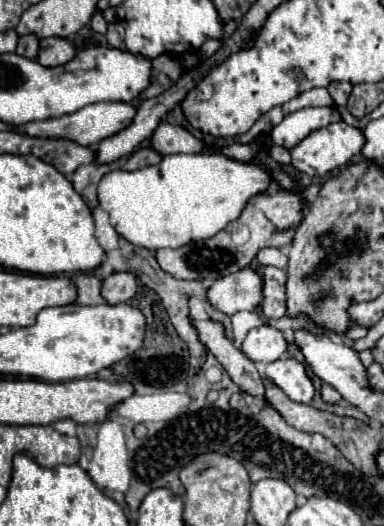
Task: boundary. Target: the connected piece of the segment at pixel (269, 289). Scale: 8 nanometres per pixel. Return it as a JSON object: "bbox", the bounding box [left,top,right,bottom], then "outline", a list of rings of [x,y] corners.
{"bbox":[262,266,286,318],"outline":[[[274,266],[264,270],[264,290],[262,290],[262,310],[266,318],[282,318],[286,314],[286,272]]]}

